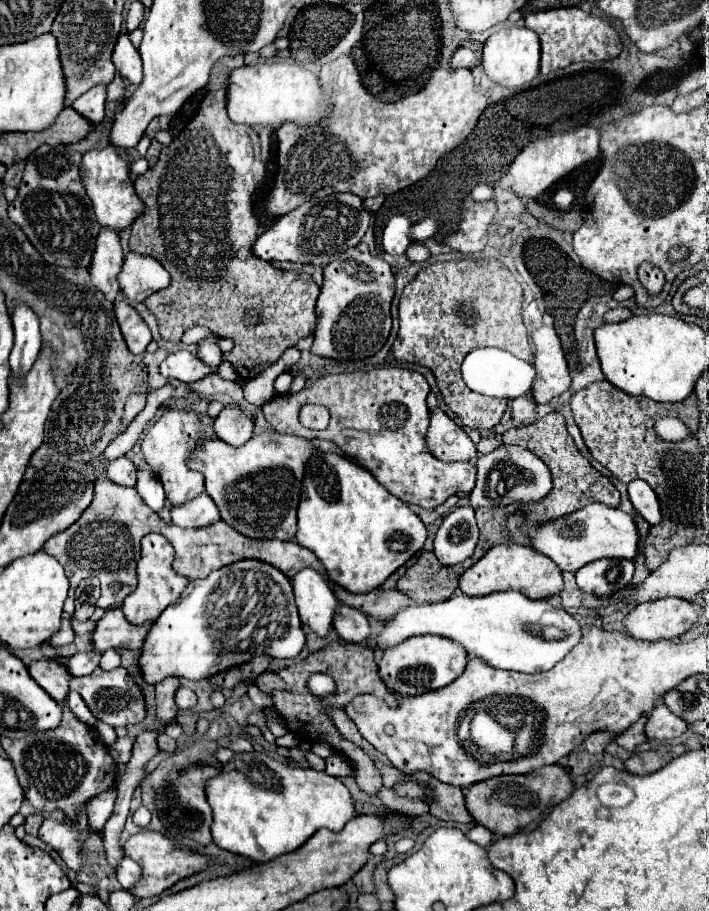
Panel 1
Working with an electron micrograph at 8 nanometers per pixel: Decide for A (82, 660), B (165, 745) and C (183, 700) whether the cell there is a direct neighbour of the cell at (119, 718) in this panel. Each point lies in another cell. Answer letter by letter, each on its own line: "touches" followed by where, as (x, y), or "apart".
A: touches (85, 675)
B: apart
C: apart

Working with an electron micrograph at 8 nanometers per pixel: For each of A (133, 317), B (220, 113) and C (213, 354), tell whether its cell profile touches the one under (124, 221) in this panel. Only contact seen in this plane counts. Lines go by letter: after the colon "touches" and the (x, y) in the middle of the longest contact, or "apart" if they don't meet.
A: apart
B: touches (141, 200)
C: apart

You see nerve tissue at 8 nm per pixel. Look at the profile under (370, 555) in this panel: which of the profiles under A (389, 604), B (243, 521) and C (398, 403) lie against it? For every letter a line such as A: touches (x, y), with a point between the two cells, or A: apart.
A: touches (347, 589)
B: touches (299, 493)
C: touches (382, 484)

